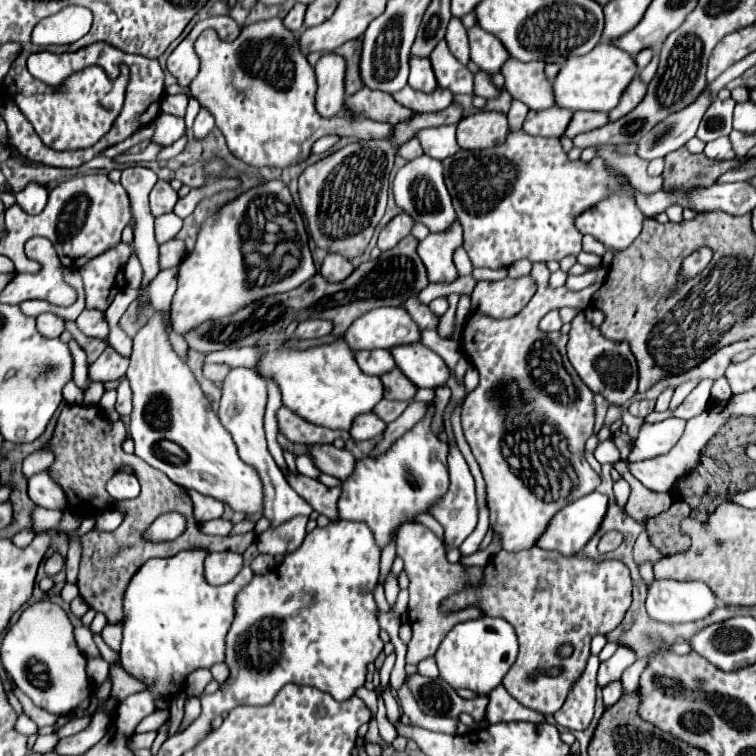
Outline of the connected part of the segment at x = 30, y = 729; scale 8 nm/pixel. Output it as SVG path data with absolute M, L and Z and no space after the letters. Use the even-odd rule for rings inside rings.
M25 714L19 716L19 720L17 720L17 724L15 724L15 730L17 730L19 734L25 734L25 736L33 736L33 734L37 734L37 726L35 726L35 722L33 722L31 718L27 718Z

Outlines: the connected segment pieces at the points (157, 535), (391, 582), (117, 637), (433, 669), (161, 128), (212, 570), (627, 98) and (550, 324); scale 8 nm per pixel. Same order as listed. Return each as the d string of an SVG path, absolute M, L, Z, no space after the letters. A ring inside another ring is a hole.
M169 512L169 514L163 514L161 518L157 518L157 520L149 526L149 530L145 532L145 538L153 540L153 542L173 540L173 538L177 538L183 530L185 530L185 518L181 518L181 514L177 514L177 512Z
M389 574L389 576L387 576L387 582L385 582L385 596L387 596L387 602L389 602L389 608L391 608L391 610L395 608L395 600L397 600L397 594L399 594L397 578L393 578L393 576Z
M107 624L101 632L105 644L109 648L113 648L115 652L119 652L119 644L121 644L121 626L119 624Z
M435 658L421 660L421 662L417 664L417 670L419 670L423 676L429 676L429 678L439 676L439 670L437 670L437 664L435 664Z
M161 114L157 118L157 130L153 136L153 142L161 144L161 146L169 146L175 140L181 138L181 134L185 132L185 122L179 116L173 114Z
M231 550L213 552L205 560L205 578L213 586L227 584L243 568L243 554L233 554Z
M635 78L635 80L627 86L625 94L621 96L621 102L617 104L617 108L615 108L613 112L609 112L609 122L623 118L623 116L629 114L633 108L637 108L637 105L646 95L647 87L648 86L645 86L645 84L641 84L639 78Z
M549 312L549 314L545 314L543 316L543 320L541 320L541 324L539 324L539 328L543 330L543 332L553 332L553 330L559 330L561 328L561 318L559 318L559 312Z

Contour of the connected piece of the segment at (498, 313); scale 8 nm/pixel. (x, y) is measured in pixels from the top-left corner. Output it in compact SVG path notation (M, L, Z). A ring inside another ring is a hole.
M530 275L523 278L503 278L499 282L477 282L471 294L471 312L493 318L517 314L536 292Z

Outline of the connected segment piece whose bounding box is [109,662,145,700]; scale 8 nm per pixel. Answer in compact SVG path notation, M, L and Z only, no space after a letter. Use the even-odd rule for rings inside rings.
M117 662L109 666L109 678L113 680L111 698L117 698L117 700L123 700L125 696L129 696L129 694L139 692L139 690L145 688L141 682L133 680L129 674L125 674L125 670L121 668L121 664L117 664Z

